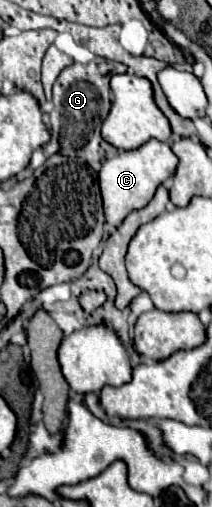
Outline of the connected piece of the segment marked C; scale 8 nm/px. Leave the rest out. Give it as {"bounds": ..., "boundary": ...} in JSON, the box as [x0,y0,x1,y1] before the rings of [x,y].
{"bounds":[99,140,177,226],"boundary":[[[149,140],[135,150],[119,152],[117,156],[105,160],[99,170],[99,188],[107,222],[119,226],[127,214],[145,208],[153,198],[157,186],[165,182],[175,172],[175,168],[177,168],[177,156],[171,152],[169,144],[159,140]]]}

